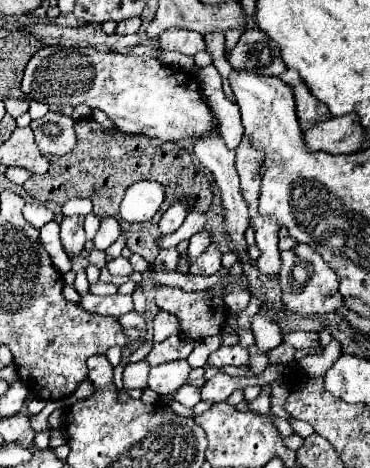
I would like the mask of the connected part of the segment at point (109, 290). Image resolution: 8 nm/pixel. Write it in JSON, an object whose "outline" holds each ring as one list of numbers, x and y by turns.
{"outline":[[102,281,92,283,92,285,88,287,88,293,92,293,92,295,114,295,116,291,118,291,116,285,112,285,112,283,102,283]]}

